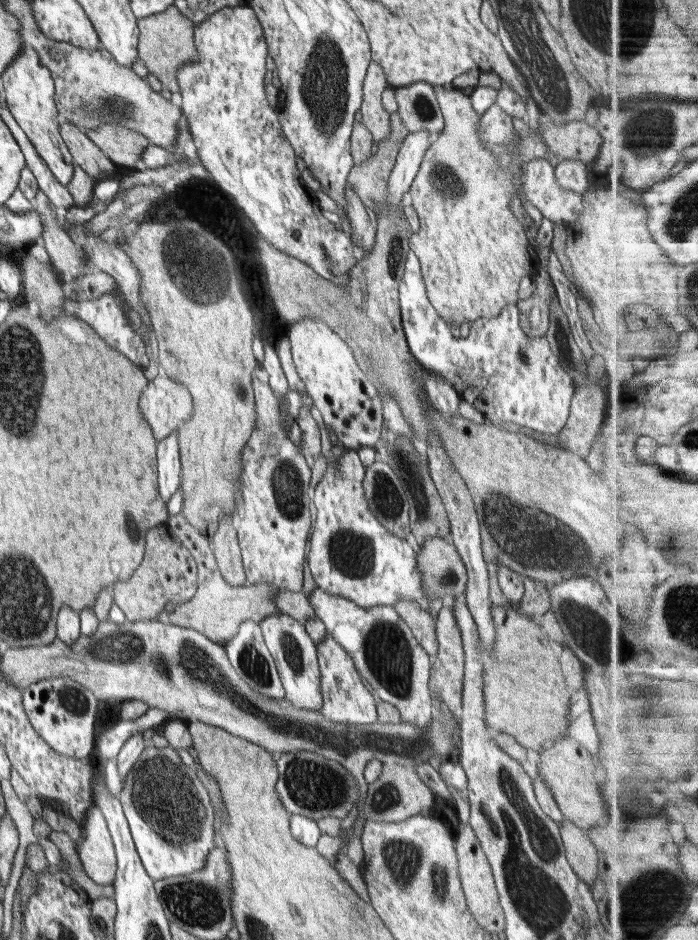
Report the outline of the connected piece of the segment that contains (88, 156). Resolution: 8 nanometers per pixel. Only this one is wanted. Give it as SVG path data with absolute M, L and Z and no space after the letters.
M72 123L62 124L59 132L73 156L73 162L83 168L96 181L117 174L118 166Z

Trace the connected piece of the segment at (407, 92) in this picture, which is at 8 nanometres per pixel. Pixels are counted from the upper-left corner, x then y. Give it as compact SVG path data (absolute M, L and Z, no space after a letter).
M427 82L395 87L397 112L409 134L425 131L438 136L444 130L444 117L433 87Z

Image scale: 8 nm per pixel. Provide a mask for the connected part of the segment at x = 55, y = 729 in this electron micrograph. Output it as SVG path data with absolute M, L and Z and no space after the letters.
M56 677L35 682L22 692L24 711L38 735L52 750L70 758L92 759L94 750L94 722L99 699L89 688L70 677Z

